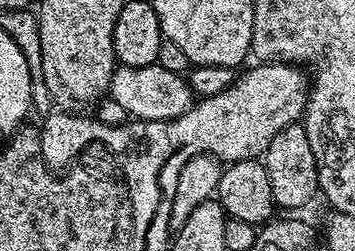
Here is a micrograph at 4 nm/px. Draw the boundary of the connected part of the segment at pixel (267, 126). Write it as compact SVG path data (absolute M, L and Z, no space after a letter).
M283 62L253 64L242 78L234 77L233 84L219 92L219 96L194 101L187 112L166 122L127 120L122 126L108 126L93 116L83 118L80 113L49 112L44 115L45 123L39 126L40 152L53 160L53 152L69 152L71 140L101 138L120 152L143 150L171 156L171 164L175 160L179 172L197 155L208 155L221 164L260 159L283 128L302 121L311 82L306 71L304 74L301 70L304 69Z

